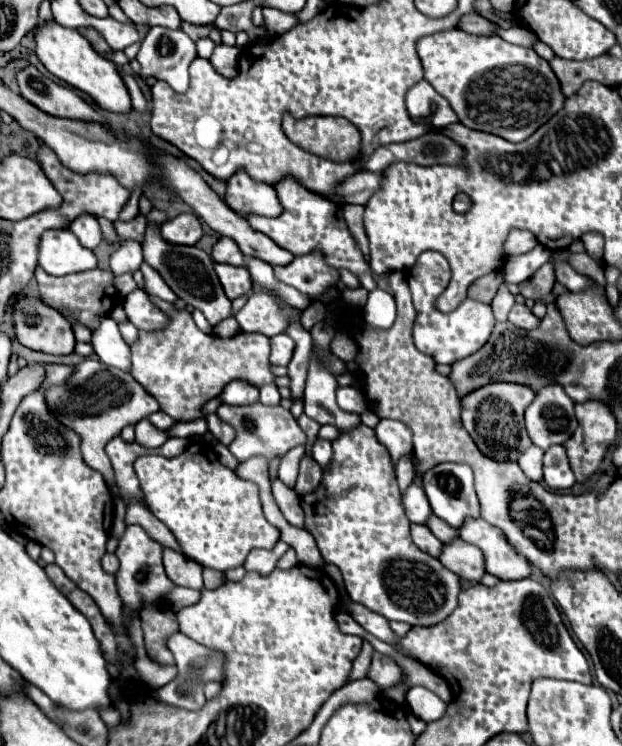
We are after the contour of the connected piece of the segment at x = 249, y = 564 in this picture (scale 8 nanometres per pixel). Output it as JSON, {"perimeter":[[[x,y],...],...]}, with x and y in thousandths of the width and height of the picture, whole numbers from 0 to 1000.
{"perimeter":[[[452,724],[445,727],[442,737],[407,736],[399,743],[391,759],[397,767],[410,765],[421,771],[429,771],[442,761],[449,748],[461,737],[465,737],[461,729],[455,729]]]}

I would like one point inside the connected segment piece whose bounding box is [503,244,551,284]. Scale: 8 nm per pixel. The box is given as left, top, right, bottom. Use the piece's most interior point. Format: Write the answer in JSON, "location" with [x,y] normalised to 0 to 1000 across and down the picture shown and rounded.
{"location":[831,359]}

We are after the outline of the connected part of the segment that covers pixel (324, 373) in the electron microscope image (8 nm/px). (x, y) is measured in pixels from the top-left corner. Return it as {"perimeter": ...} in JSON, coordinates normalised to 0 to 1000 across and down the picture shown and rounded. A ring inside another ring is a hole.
{"perimeter":[[[503,466],[497,477],[494,515],[490,515],[490,528],[487,528],[490,555],[510,563],[513,568],[535,568],[548,579],[561,579],[580,563],[571,555],[545,550],[542,536],[539,536],[539,523],[542,523],[539,501],[523,488],[523,477],[510,466]]]}

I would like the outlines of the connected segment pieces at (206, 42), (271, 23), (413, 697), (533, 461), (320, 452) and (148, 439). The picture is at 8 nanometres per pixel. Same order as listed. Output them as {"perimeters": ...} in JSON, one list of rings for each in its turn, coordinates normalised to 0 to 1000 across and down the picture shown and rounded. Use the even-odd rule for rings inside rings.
{"perimeters":[[[[323,51],[323,54],[317,56],[317,75],[320,75],[320,78],[330,78],[330,80],[336,80],[344,64],[346,59],[342,59],[336,51]]],[[[423,11],[423,24],[426,24],[426,38],[432,40],[436,48],[452,48],[465,38],[481,32],[481,24],[474,19],[461,19],[442,11]]],[[[664,920],[654,928],[654,944],[664,952],[664,957],[683,968],[706,965],[719,952],[719,944],[703,930],[696,930],[680,920]]],[[[850,598],[844,606],[834,609],[831,614],[831,622],[838,625],[838,630],[844,633],[847,641],[860,643],[860,646],[870,646],[873,643],[873,622],[870,622],[870,614],[873,614],[873,603],[863,601],[863,598]]],[[[510,590],[506,592],[506,598],[503,598],[503,603],[500,603],[500,609],[503,609],[503,614],[513,619],[513,625],[526,625],[526,619],[532,619],[532,611],[535,611],[535,603],[532,603],[532,592],[526,592],[526,590]]],[[[227,563],[217,571],[217,592],[233,598],[233,601],[256,601],[265,595],[268,587],[272,587],[268,579],[252,576],[240,563]]]]}

